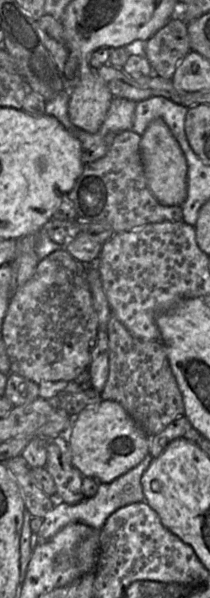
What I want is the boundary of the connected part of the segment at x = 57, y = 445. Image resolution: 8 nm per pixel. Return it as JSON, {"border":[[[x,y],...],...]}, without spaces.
{"border":[[[62,436],[48,438],[45,467],[55,482],[56,495],[63,502],[76,504],[83,500],[83,476],[73,466],[69,443]]]}

